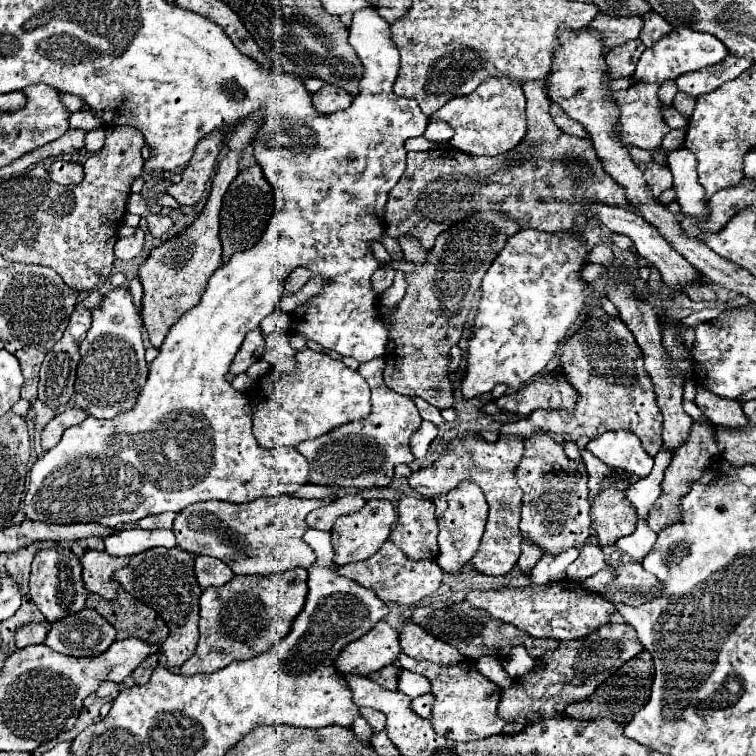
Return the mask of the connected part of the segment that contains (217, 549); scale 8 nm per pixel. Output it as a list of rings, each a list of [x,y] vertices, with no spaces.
[[[292,496],[260,498],[250,504],[230,504],[220,500],[196,502],[180,510],[174,518],[172,532],[182,550],[212,556],[226,562],[234,574],[274,574],[290,568],[310,568],[316,560],[314,550],[302,540],[308,530],[306,514],[314,508],[334,502],[338,496],[322,500],[302,500]]]

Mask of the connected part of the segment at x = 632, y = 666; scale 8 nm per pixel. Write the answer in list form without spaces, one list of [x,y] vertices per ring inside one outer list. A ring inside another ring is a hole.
[[[644,650],[640,654],[640,658],[626,662],[606,682],[602,682],[590,698],[566,706],[564,714],[572,716],[572,718],[610,718],[614,722],[626,724],[648,702],[652,678],[654,678],[654,662],[652,662],[652,656]]]

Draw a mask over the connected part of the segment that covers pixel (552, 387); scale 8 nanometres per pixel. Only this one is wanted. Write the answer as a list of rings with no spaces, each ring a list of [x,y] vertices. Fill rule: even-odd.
[[[552,372],[540,374],[534,378],[534,382],[530,382],[522,390],[504,394],[496,400],[500,410],[514,414],[532,414],[536,408],[572,410],[574,402],[576,402],[574,388],[566,382],[566,378],[554,380]]]

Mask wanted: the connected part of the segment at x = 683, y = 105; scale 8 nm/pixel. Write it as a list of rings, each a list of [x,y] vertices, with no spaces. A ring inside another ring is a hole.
[[[678,92],[678,94],[674,96],[674,108],[676,108],[678,112],[686,114],[686,116],[690,116],[690,114],[694,112],[694,104],[696,104],[696,100],[694,100],[690,94]]]

